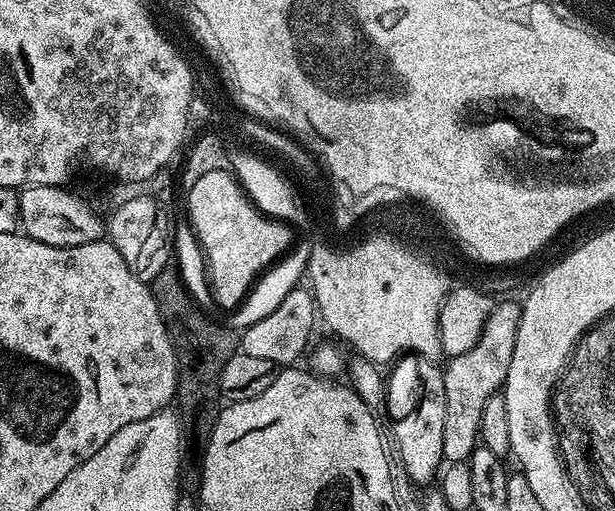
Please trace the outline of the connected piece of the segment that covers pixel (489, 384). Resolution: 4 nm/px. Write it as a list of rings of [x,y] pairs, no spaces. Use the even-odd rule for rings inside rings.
[[[499,301],[497,308],[491,312],[491,320],[485,323],[485,331],[481,339],[473,347],[473,351],[465,351],[465,355],[450,358],[443,369],[445,379],[445,399],[447,400],[447,418],[445,419],[444,458],[448,462],[467,461],[471,452],[477,448],[479,428],[481,427],[481,411],[485,411],[485,403],[489,395],[500,392],[507,380],[507,368],[510,356],[487,356],[495,349],[494,333],[514,335],[519,331],[519,311],[521,305],[516,301]]]

